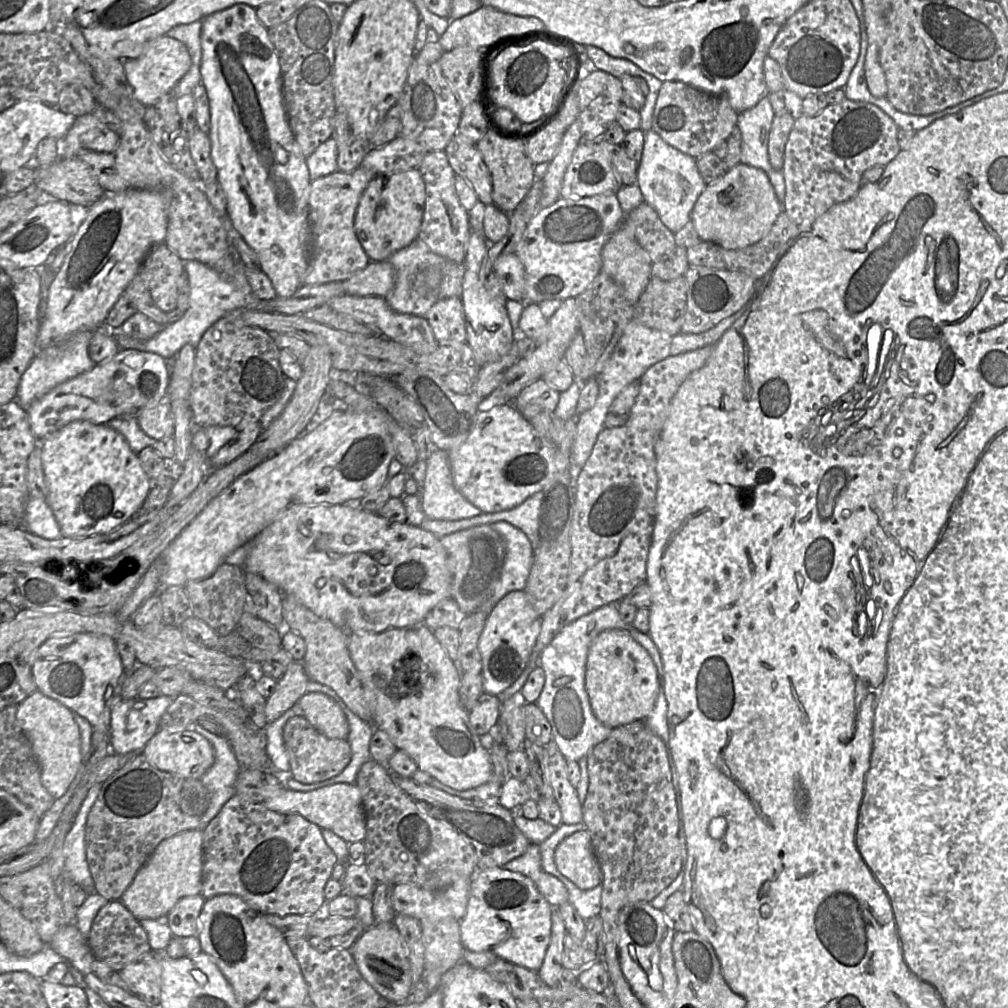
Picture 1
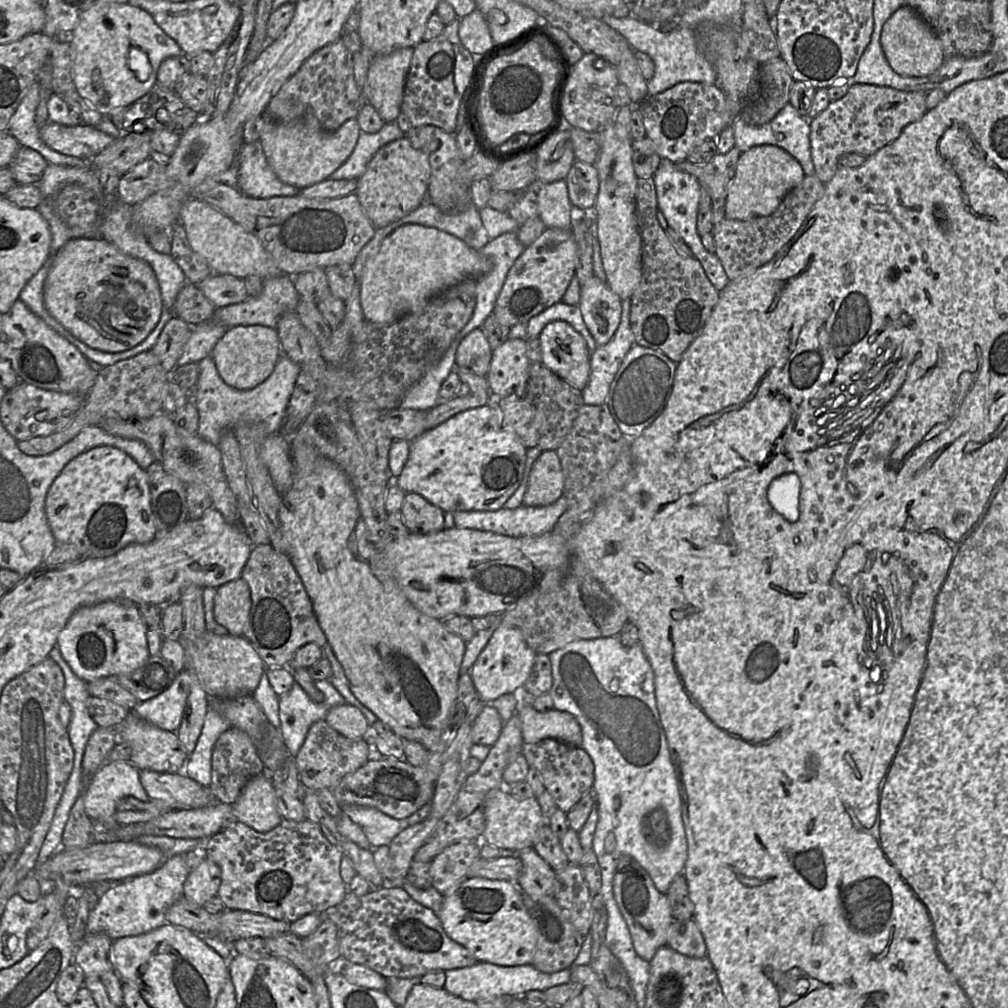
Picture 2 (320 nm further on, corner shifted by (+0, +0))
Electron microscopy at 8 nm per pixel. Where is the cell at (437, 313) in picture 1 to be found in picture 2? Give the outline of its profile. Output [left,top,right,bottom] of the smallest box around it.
[456,328,493,376]

